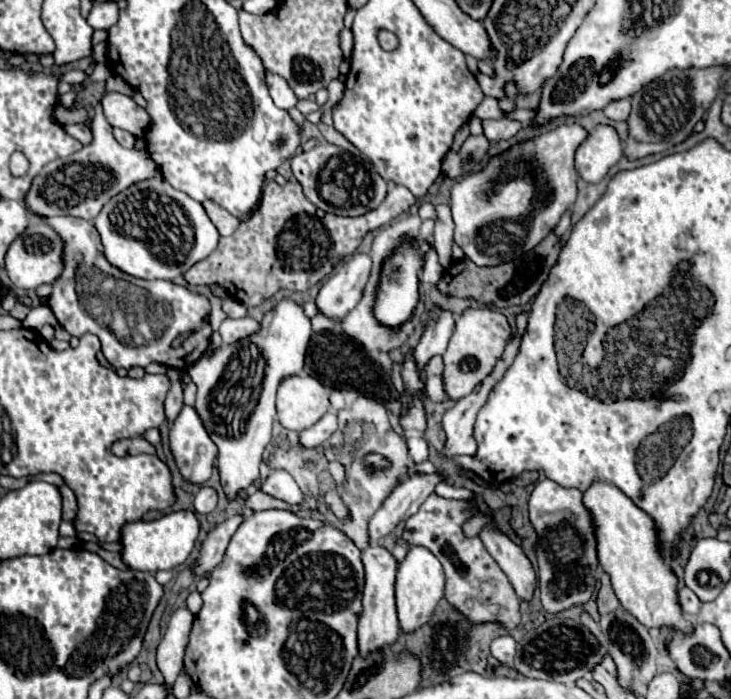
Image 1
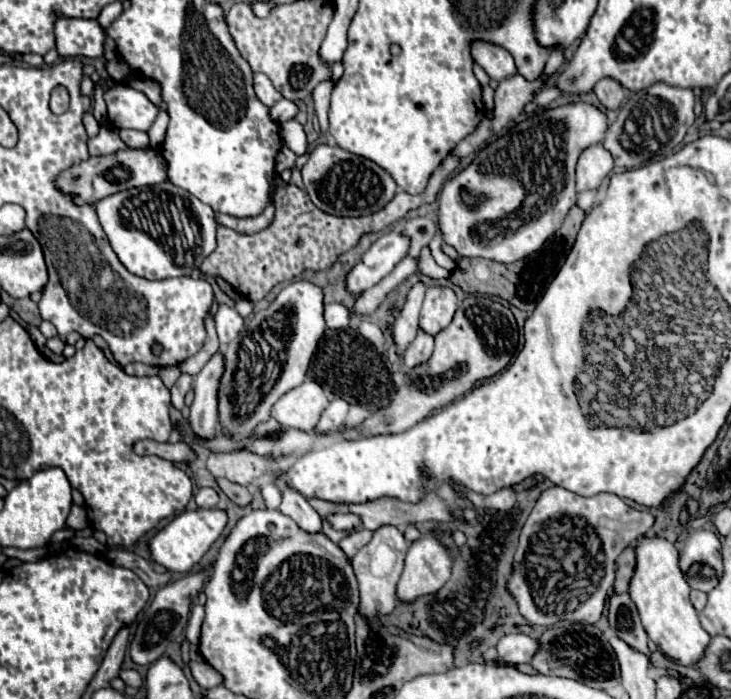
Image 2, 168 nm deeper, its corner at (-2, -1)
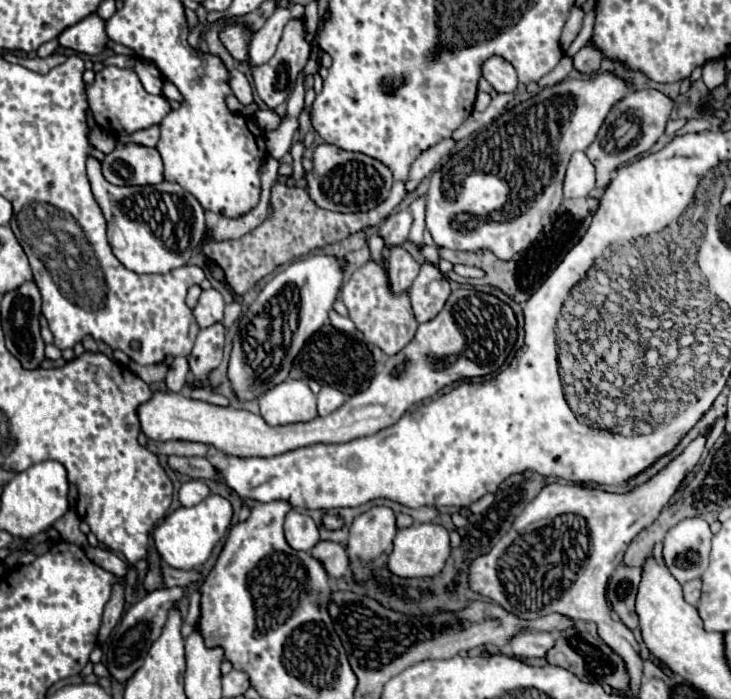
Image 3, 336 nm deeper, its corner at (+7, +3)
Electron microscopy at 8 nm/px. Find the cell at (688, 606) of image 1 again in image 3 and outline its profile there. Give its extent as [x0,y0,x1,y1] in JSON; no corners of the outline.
[682,579,702,605]

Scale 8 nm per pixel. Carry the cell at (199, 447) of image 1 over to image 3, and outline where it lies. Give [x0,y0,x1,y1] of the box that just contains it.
[190,323,224,385]

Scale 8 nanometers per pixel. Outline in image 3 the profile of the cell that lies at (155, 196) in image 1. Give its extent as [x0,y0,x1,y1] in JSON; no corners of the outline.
[88,157,206,273]

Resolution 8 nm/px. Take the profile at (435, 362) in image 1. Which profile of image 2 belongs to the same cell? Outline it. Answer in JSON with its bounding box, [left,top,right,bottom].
[403,331,435,369]

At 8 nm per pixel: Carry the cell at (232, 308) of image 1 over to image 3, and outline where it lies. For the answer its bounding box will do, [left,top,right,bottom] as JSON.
[224,301,242,329]

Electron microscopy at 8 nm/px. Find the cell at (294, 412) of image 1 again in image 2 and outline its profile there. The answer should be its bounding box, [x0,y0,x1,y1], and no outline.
[271,381,329,431]

